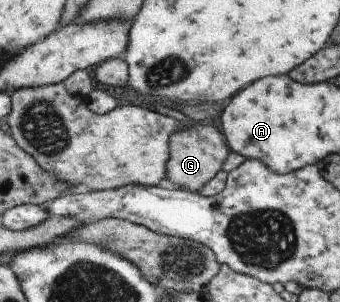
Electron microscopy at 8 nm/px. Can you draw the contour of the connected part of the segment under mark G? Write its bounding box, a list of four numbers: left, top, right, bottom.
[163,121,230,194]

